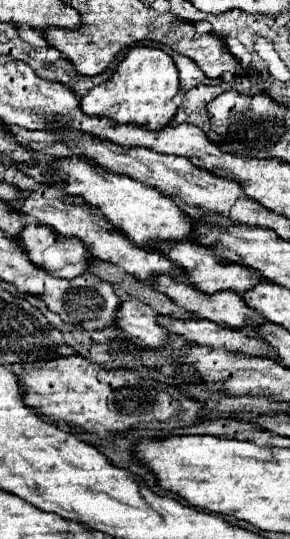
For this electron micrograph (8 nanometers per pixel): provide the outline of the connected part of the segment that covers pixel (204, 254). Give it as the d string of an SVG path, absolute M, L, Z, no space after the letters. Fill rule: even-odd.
M173 243L173 247L161 247L161 253L165 253L165 257L169 257L177 267L181 267L185 271L185 275L193 287L207 291L209 295L213 295L217 291L237 291L239 295L245 295L257 283L263 281L255 269L219 259L211 247L205 247L199 243Z

